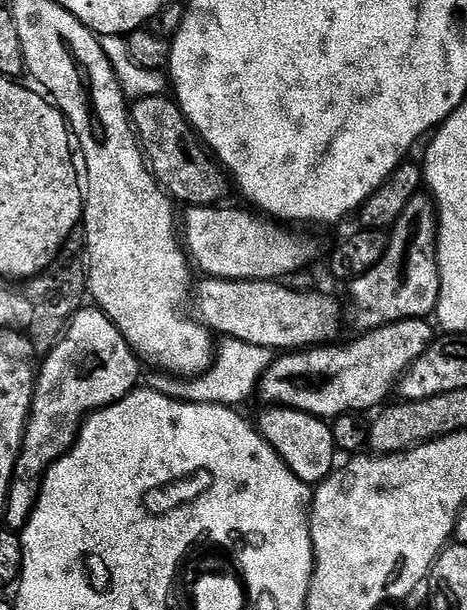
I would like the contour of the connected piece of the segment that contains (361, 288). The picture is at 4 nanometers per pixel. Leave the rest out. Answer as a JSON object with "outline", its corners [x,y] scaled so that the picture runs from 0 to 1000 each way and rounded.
{"outline":[[[897,316],[874,330],[831,390],[835,400],[814,434],[779,448],[779,454],[747,459],[745,464],[749,490],[758,495],[758,530],[775,546],[852,530],[859,523],[912,523],[938,507],[938,343],[919,318]]]}

